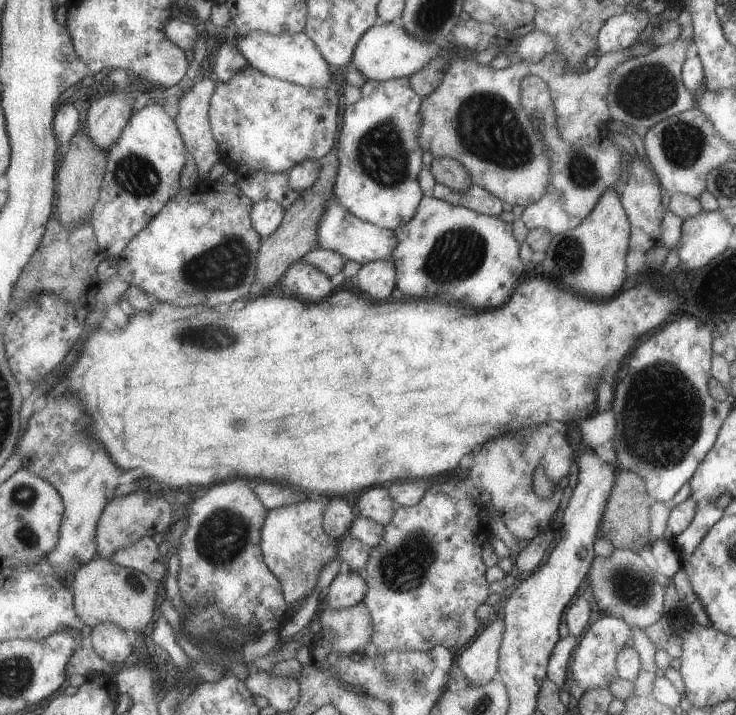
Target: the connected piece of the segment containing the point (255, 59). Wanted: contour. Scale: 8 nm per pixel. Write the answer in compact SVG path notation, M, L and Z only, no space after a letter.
M251 31L241 36L238 49L247 58L251 66L258 68L270 77L277 77L306 87L334 86L333 71L335 68L322 55L322 51L309 35L302 33L283 33L276 35L265 31Z

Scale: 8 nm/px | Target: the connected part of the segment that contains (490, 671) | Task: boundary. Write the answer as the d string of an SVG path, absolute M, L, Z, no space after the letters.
M494 616L481 634L459 654L455 667L465 675L470 685L482 685L495 680L503 631L503 619Z

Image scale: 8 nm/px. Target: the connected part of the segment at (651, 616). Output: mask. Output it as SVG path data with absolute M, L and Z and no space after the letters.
M614 548L611 554L606 558L601 556L594 556L592 563L589 565L585 575L585 582L587 582L586 596L592 607L599 615L607 617L615 617L621 619L625 624L637 629L647 630L654 622L657 622L665 613L663 612L663 589L658 582L655 582L654 574L657 570L651 569L641 559L641 556L624 548Z

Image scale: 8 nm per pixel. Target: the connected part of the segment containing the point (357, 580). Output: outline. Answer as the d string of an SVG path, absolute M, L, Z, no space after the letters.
M349 570L348 573L338 574L329 586L321 609L331 607L335 610L346 609L363 600L367 585L358 572Z

